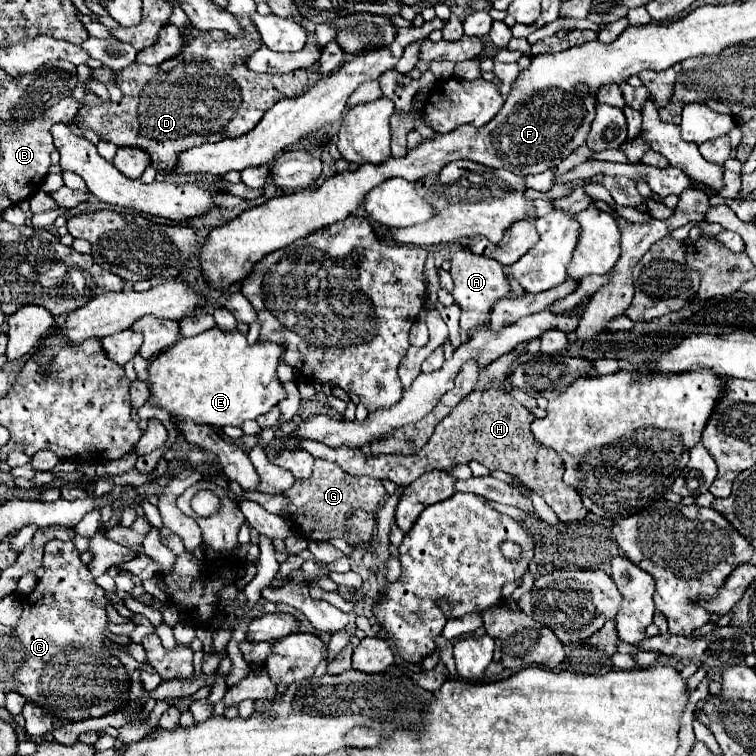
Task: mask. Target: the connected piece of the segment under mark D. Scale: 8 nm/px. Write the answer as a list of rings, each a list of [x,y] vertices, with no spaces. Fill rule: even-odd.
[[[240,16],[238,22],[244,26],[244,30],[248,30],[248,34],[240,38],[224,34],[224,30],[202,32],[188,22],[190,30],[182,28],[188,50],[158,66],[132,62],[120,72],[114,72],[108,66],[92,70],[92,80],[98,80],[106,86],[116,84],[124,98],[120,102],[108,100],[96,106],[80,106],[74,124],[94,130],[102,140],[108,140],[116,146],[138,146],[146,150],[152,156],[152,166],[158,172],[172,170],[172,166],[176,166],[176,154],[192,146],[246,134],[252,130],[252,126],[256,126],[256,122],[260,122],[264,110],[272,108],[280,98],[294,98],[302,94],[308,86],[308,72],[294,70],[290,74],[272,76],[248,70],[244,66],[244,58],[248,58],[252,50],[258,50],[262,40],[250,18]],[[216,90],[224,90],[224,98],[216,96]]]

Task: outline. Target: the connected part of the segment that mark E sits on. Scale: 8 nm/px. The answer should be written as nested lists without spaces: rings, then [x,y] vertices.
[[[218,326],[204,330],[198,336],[182,338],[174,346],[160,352],[150,364],[150,384],[152,384],[152,400],[164,408],[168,414],[176,418],[188,418],[198,424],[208,426],[242,426],[246,420],[256,420],[260,414],[266,414],[272,406],[286,398],[286,390],[276,376],[278,362],[284,354],[284,346],[270,342],[248,344],[246,334],[234,330],[226,332]]]

